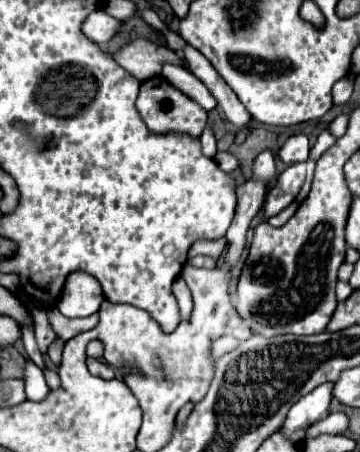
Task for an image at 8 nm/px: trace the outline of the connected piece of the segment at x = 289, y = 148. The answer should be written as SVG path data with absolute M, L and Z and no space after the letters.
M293 135L285 141L285 145L279 151L279 157L291 165L291 163L299 163L299 161L307 161L309 159L309 141L305 135Z

